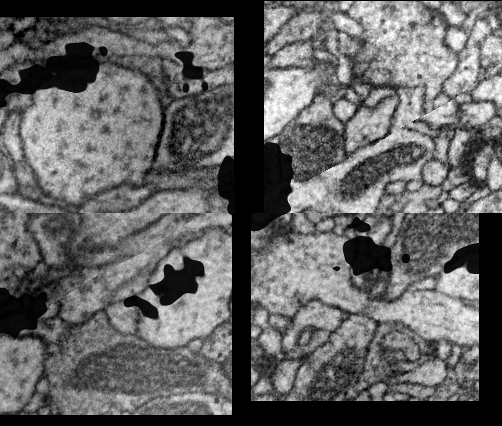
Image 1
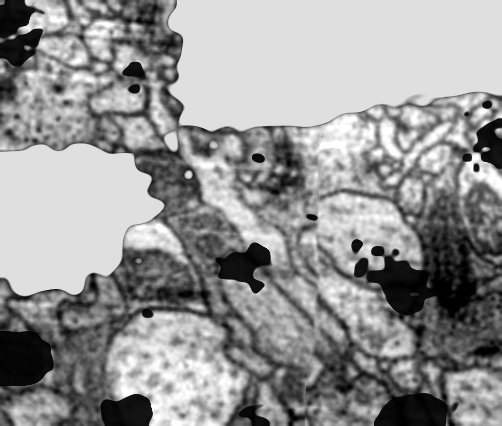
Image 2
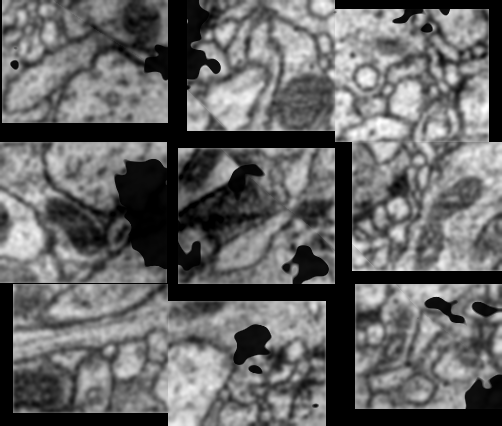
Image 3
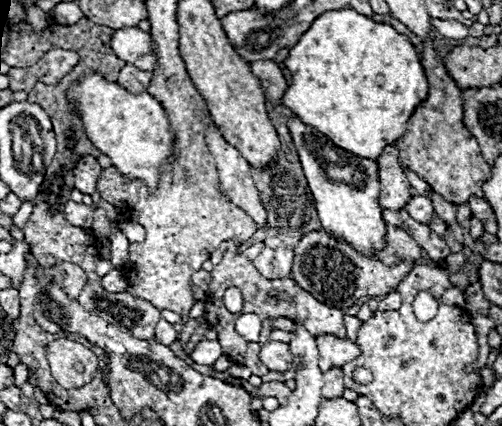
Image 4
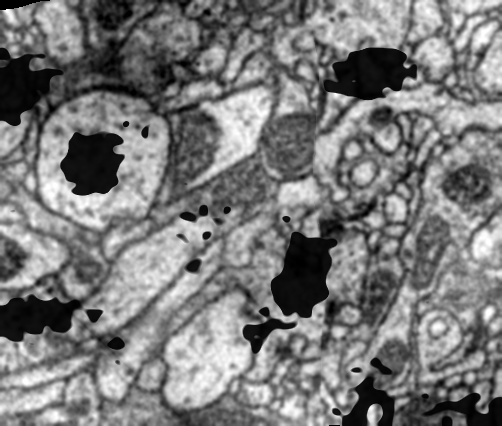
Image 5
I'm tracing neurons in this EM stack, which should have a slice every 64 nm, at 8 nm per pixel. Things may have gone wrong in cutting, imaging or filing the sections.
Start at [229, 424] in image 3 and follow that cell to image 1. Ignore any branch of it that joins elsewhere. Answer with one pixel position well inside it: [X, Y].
[227, 339]

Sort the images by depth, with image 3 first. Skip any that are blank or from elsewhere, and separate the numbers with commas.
3, 4, 5, 2, 1

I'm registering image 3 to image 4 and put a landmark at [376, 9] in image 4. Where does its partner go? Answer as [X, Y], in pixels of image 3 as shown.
[45, 113]

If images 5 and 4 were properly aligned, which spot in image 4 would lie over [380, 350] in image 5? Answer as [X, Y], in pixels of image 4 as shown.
[71, 306]

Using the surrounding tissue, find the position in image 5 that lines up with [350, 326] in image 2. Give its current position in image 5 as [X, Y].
[126, 329]

